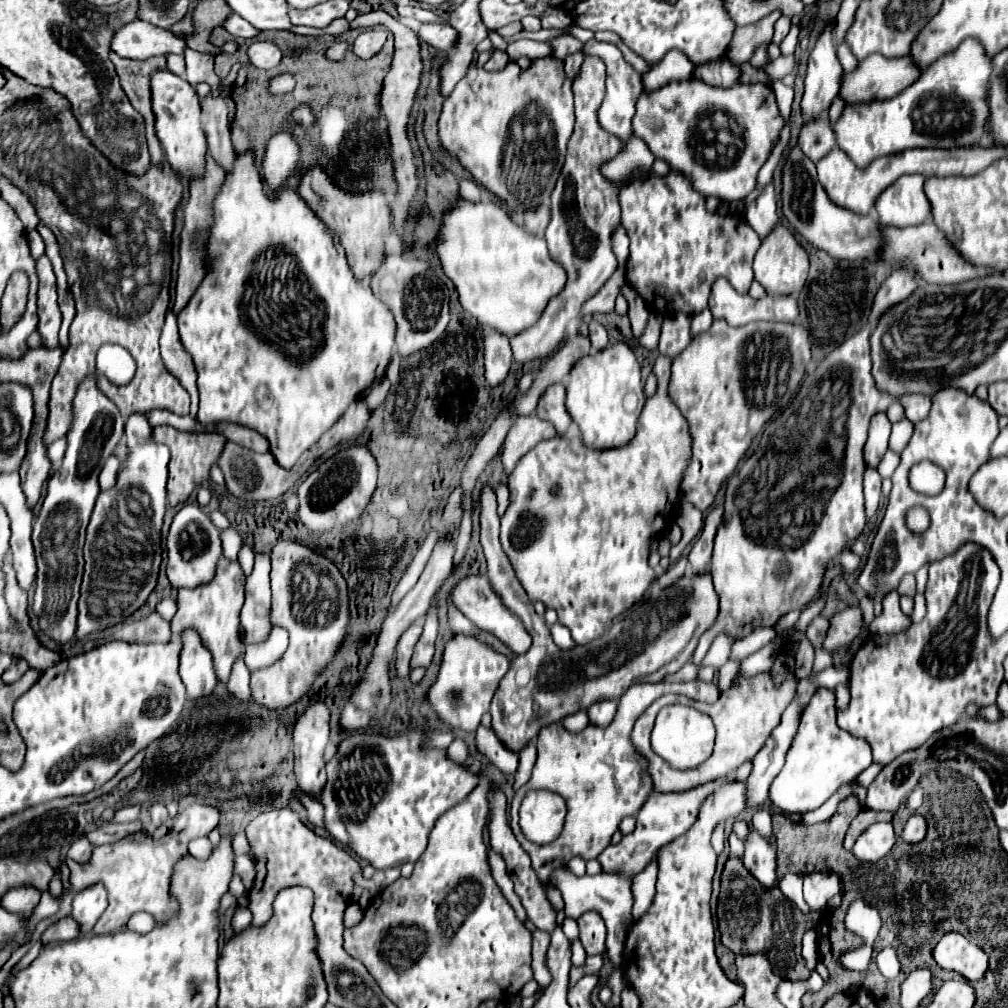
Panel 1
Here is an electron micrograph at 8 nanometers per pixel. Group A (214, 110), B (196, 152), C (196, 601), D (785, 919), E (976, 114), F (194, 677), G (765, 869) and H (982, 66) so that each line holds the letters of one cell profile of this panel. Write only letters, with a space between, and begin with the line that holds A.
A
B
C
D
E H
F
G

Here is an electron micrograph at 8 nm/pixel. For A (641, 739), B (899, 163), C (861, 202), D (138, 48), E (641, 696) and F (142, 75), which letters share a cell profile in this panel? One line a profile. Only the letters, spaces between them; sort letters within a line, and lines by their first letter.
A
B C
D
E
F

